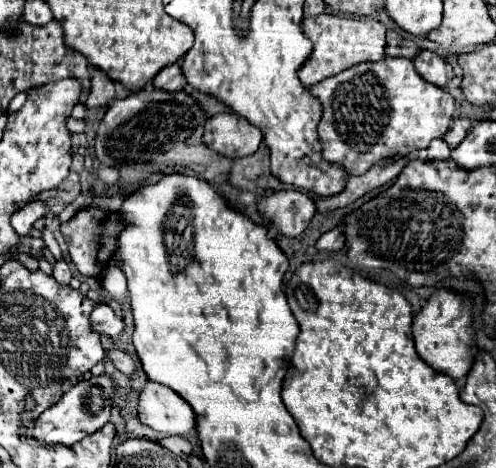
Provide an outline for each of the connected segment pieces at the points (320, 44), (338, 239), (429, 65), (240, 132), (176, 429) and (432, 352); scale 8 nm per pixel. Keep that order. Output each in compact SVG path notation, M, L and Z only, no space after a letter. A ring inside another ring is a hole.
M322 13L316 17L306 17L302 23L302 29L308 35L308 39L314 43L314 51L310 59L298 71L298 77L306 87L312 87L324 81L326 77L332 77L354 65L360 65L366 61L376 63L376 61L386 59L386 51L384 51L386 27L376 19L346 19L346 17Z
M336 227L328 233L324 233L316 243L318 251L340 251L342 247L344 247L344 229L342 227Z
M420 51L418 59L414 59L414 67L422 79L426 79L428 83L442 87L442 89L454 77L450 63L432 51Z
M234 113L212 115L204 123L204 143L208 149L226 157L246 157L258 151L262 131Z
M154 381L140 389L138 419L142 425L164 435L192 437L196 427L192 407L178 393Z
M438 289L412 323L412 335L418 355L426 359L426 363L434 371L444 373L454 381L462 381L468 375L474 361L476 341L474 341L474 331L470 327L472 321L470 309L472 309L470 299L464 299L462 295L448 289Z

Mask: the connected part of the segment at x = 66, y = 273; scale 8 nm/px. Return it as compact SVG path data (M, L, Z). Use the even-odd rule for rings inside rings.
M56 261L56 263L52 265L52 277L54 277L58 283L68 285L70 279L72 279L72 271L70 271L68 263L66 263L66 261Z

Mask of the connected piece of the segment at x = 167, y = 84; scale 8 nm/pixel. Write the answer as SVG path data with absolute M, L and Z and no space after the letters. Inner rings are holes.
M168 65L168 67L162 69L162 73L156 75L156 79L152 81L152 85L156 89L176 93L176 91L184 91L186 89L186 79L182 79L180 65Z

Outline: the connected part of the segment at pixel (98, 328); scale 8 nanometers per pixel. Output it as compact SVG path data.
M98 305L92 309L90 325L94 333L108 335L108 337L116 337L124 329L124 321L118 319L108 305Z

